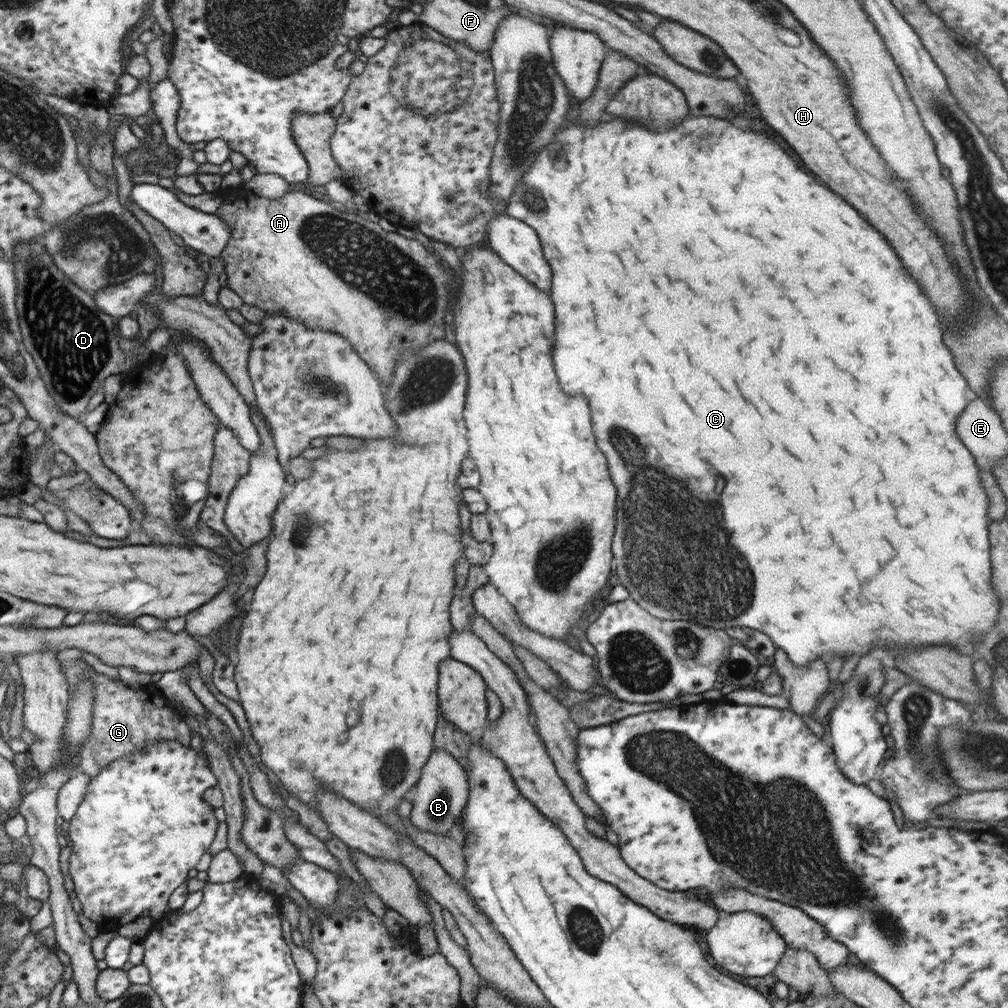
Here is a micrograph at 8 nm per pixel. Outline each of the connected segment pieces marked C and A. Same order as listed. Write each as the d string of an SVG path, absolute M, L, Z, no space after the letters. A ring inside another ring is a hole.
M690 114L690 115L689 115L689 116L688 116L688 117L684 117L684 118L683 118L683 119L682 119L682 120L680 120L680 122L679 122L679 123L676 123L676 126L671 126L671 127L670 127L670 130L663 130L663 131L662 131L662 132L654 132L654 130L650 130L650 128L646 128L646 126L640 126L640 124L634 124L634 122L626 122L626 120L622 120L622 118L618 118L618 120L616 120L616 118L612 118L612 120L608 120L608 122L598 122L598 124L595 124L595 125L590 125L590 126L588 126L588 125L586 125L586 126L584 126L584 125L583 125L583 124L582 124L582 122L580 122L580 119L579 119L579 118L578 118L578 117L576 117L576 118L574 118L574 116L568 116L568 118L565 118L565 119L564 119L564 122L563 122L563 123L562 123L562 126L559 126L559 127L558 127L558 130L557 130L557 131L556 131L556 134L555 134L555 135L554 135L554 136L553 136L553 139L552 139L552 142L551 142L551 143L550 143L550 144L548 144L548 146L546 146L546 148L541 148L541 149L540 149L540 150L539 150L539 151L538 151L538 154L536 154L536 158L534 158L534 154L532 154L532 160L530 160L530 161L533 161L533 163L532 163L532 164L531 164L531 165L530 165L530 166L529 166L529 167L528 167L528 168L527 168L527 169L526 169L526 170L525 170L525 173L524 173L524 174L523 174L523 175L522 175L522 176L521 176L521 177L520 177L520 180L521 180L521 181L520 181L520 182L519 182L519 183L518 183L518 184L517 184L517 185L516 185L516 186L515 186L515 187L514 187L514 190L513 190L513 193L512 193L512 196L511 196L511 197L510 197L510 200L509 200L509 201L508 201L508 202L507 202L507 205L506 205L506 208L505 208L505 211L506 211L506 212L507 212L507 213L508 213L508 214L509 214L509 215L510 215L510 216L514 216L514 218L517 218L517 219L518 219L518 220L523 220L523 221L524 221L524 222L525 222L525 223L526 223L526 224L528 224L528 226L531 226L531 227L532 227L532 228L534 228L534 230L535 230L535 231L536 231L536 232L537 232L537 234L538 234L538 239L540 239L540 242L541 242L541 244L542 244L542 253L543 253L543 254L544 254L544 258L545 258L545 259L546 259L546 261L548 261L548 265L550 265L550 267L552 267L552 270L554 270L554 272L552 272L552 284L551 284L551 289L550 289L550 290L549 290L549 293L550 293L550 296L551 296L551 302L552 302L552 303L553 303L553 306L554 306L554 310L555 310L555 311L554 311L554 322L555 322L555 333L554 333L554 336L553 336L553 351L552 351L552 360L553 360L553 363L554 363L554 364L555 364L555 366L554 366L554 369L555 369L555 372L556 372L556 373L557 373L557 377L558 377L558 380L559 380L559 383L560 383L560 384L561 384L561 387L562 387L562 388L563 388L563 389L564 389L564 392L567 392L567 393L568 393L568 394L569 394L569 395L582 395L582 396L585 396L585 399L586 399L586 400L587 400L587 403L588 403L588 404L589 404L589 407L590 407L590 412L591 412L591 419L592 419L592 428L593 428L593 431L594 431L594 434L595 434L595 439L596 439L596 446L597 446L597 447L598 447L598 448L599 448L599 449L600 449L600 450L601 450L601 451L602 451L602 452L603 452L603 453L604 453L604 456L605 456L605 457L606 457L606 460L607 460L607 465L608 465L608 470L610 470L610 476L612 476L612 482L614 482L614 486L615 486L615 487L616 487L616 490L618 490L618 494L617 494L617 496L618 496L618 500L616 500L616 506L618 506L618 508L616 508L616 520L618 520L618 524L616 524L616 534L614 534L614 542L612 542L612 554L614 554L614 560L616 560L616 574L618 574L618 576L617 576L617 579L618 579L618 580L619 580L619 582L618 582L618 583L619 583L619 584L622 584L622 586L624 586L624 588L626 588L626 590L628 590L628 592L629 592L629 597L628 597L628 598L630 598L630 599L634 599L634 600L635 600L635 601L636 601L636 602L637 602L637 603L639 603L639 605L640 605L640 606L641 606L641 607L642 607L642 608L644 608L644 609L645 609L645 611L646 611L646 612L648 612L648 614L651 614L651 615L652 615L652 616L656 616L656 617L658 617L658 618L660 618L660 619L666 619L666 620L684 620L684 621L690 621L690 622L693 622L693 623L694 623L694 624L698 624L698 625L700 625L700 626L705 626L705 627L708 627L708 628L715 628L715 629L725 629L725 628L728 628L728 627L731 627L731 626L746 626L746 627L748 627L748 628L754 628L754 630L760 630L760 632L764 632L764 634L766 634L766 636L769 636L769 637L770 637L770 640L772 640L772 642L773 642L773 644L774 644L774 646L776 646L776 647L778 647L778 648L781 648L781 649L782 649L782 650L785 650L785 651L786 651L786 652L787 652L787 655L788 655L788 656L789 656L789 658L790 658L790 660L791 660L791 661L792 661L792 662L793 662L793 663L794 663L794 664L795 664L795 665L796 665L796 666L799 666L799 667L801 667L801 666L802 666L802 665L806 665L806 666L807 666L807 664L808 664L808 663L809 663L809 662L812 662L812 661L815 661L815 660L816 660L816 659L826 659L826 660L830 660L830 659L832 659L832 660L833 660L833 658L834 658L834 656L842 656L842 658L843 658L843 660L844 660L844 662L845 662L845 660L846 660L846 659L847 659L847 657L848 657L848 656L850 656L850 654L858 654L858 656L862 656L862 654L864 654L864 655L865 655L865 654L868 654L868 653L870 653L870 652L866 652L866 650L872 650L872 648L884 648L884 646L892 646L892 648L894 648L894 646L896 646L896 648L916 648L916 646L932 646L932 644L946 644L946 645L948 645L948 646L951 646L951 647L952 647L952 646L954 646L954 648L960 648L960 646L962 646L962 644L968 644L968 642L970 642L970 640L972 640L972 636L974 636L974 634L984 634L984 632L988 632L988 628L992 628L992 624L996 624L996 616L998 616L998 597L997 597L997 596L996 596L996 594L995 594L995 592L992 592L992 590L994 590L994 586L990 586L990 576L992 576L992 574L990 574L990 558L991 558L991 556L990 556L990 542L988 542L988 516L986 516L986 514L988 514L988 500L986 500L986 494L984 494L984 488L982 488L982 486L980 486L980 478L978 478L978 466L976 466L976 462L974 462L974 460L975 460L975 458L974 458L974 456L972 456L972 453L971 453L971 452L970 452L970 451L969 451L969 450L968 450L968 449L967 449L967 448L966 448L966 446L964 446L964 443L963 443L963 442L962 442L962 441L961 441L961 440L960 440L960 437L959 437L959 436L958 436L958 435L957 435L957 434L956 434L956 431L955 431L955 430L954 430L954 422L956 422L956 419L957 419L957 416L958 416L958 415L959 415L959 414L960 414L960 413L961 413L961 412L962 412L962 411L963 411L963 410L964 410L964 408L966 408L966 405L967 405L967 404L968 404L968 403L969 403L969 402L970 402L970 400L972 400L972 399L973 399L973 395L972 395L972 394L971 394L971 391L970 391L970 389L969 389L969 384L968 384L968 383L967 383L967 380L966 380L966 379L965 379L965 376L964 376L964 375L963 375L963 374L962 374L962 373L961 373L961 372L960 372L960 371L959 371L959 370L958 370L958 369L956 369L956 366L955 366L955 360L954 360L954 359L953 359L953 354L952 354L952 352L950 352L950 350L949 350L949 348L948 348L948 347L947 347L947 346L944 346L944 344L942 344L942 342L943 342L943 333L944 333L944 328L943 328L943 327L942 327L942 324L941 324L941 322L940 322L940 319L939 319L939 316L937 316L937 314L936 314L936 313L935 313L935 310L934 310L934 305L932 305L932 303L930 303L930 300L928 300L928 298L926 298L926 294L924 294L924 293L923 293L923 292L922 292L922 291L921 291L921 288L920 288L920 287L919 287L919 286L918 286L918 285L917 285L917 282L916 282L916 281L915 281L915 280L912 280L912 278L910 278L910 276L908 276L908 274L906 274L906 270L904 270L904 268L902 268L902 264L900 264L900 260L898 260L898 256L894 256L894 250L892 250L892 248L890 248L890 246L888 246L888 244L886 244L886 240L884 240L884 238L882 238L882 236L880 236L880 232L876 232L876 230L874 230L874 228L872 228L872 226L870 226L870 224L868 224L868 222L866 222L866 220L864 220L864 218L860 218L860 214L858 214L858 212L856 212L856 210L854 210L854 208L852 208L852 206L848 206L848 204L846 204L846 202L844 202L844 200L842 200L842 198L840 198L840 196L838 196L838 194L834 194L834 192L830 192L830 190L828 190L828 188L824 188L824 186L820 186L820 184L818 184L818 182L816 182L816 180L814 180L814 178L812 178L812 176L810 176L810 174L806 174L806 172L802 172L802 170L800 170L800 168L798 168L798 170L796 170L796 162L794 162L794 160L792 160L792 158L790 158L790 156L788 156L788 154L786 154L786 152L784 152L784 150L782 150L782 148L780 148L780 146L778 146L778 144L776 144L776 142L772 142L772 140L770 140L770 138L766 138L766 136L764 136L764 134L756 134L756 132L752 132L752 130L740 130L740 128L736 128L736 126L732 126L732 124L730 124L730 122L726 122L726 120L727 120L727 119L721 119L721 118L720 118L720 117L715 117L715 116L696 116L696 115L692 115L692 114ZM708 480L712 480L712 486L710 486L710 484L706 484L706 486L700 486L700 490L694 490L694 494L690 494L690 482L700 482L700 484L702 484L702 482L708 482Z
M293 189L276 200L264 196L242 200L234 192L222 201L215 215L229 226L232 234L221 253L229 289L245 304L264 312L282 311L291 319L300 319L309 329L326 329L343 336L387 386L394 379L393 368L404 353L445 338L444 310L448 312L450 306L452 278L418 240L388 232L366 215L339 211L330 203Z

